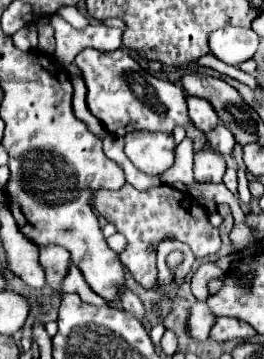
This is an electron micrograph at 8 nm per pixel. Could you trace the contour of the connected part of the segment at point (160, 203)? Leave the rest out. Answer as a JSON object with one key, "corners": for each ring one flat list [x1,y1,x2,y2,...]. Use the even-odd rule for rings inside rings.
{"corners":[[126,183,118,191,96,191,94,207,108,223,118,229,118,233,126,237,128,245,126,251,120,255,120,261,136,279,136,283,144,289,152,289,156,283,156,253,148,247,152,243,158,245,168,233,172,233,174,239,188,243,196,257,206,257,220,249,218,229,208,223,206,211,188,193,182,195,174,187,160,185,142,193]]}

